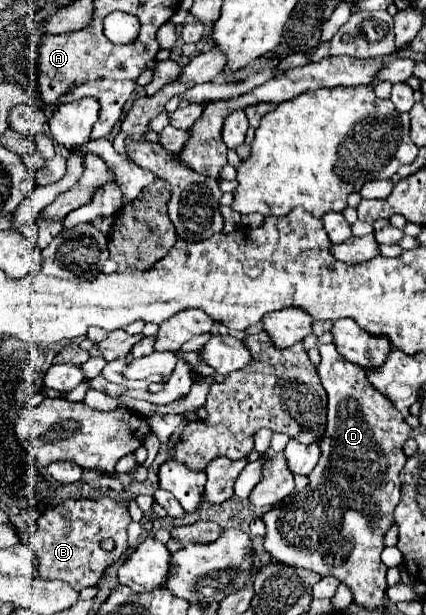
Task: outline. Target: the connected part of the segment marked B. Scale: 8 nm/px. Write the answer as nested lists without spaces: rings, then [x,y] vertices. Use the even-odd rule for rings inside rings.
[[[102,496],[98,500],[66,500],[56,508],[44,512],[38,520],[38,530],[28,542],[38,556],[38,576],[46,580],[64,580],[74,590],[96,586],[104,576],[104,570],[128,550],[126,528],[130,520],[132,518],[128,514],[126,500],[114,500],[108,496]],[[104,538],[112,538],[116,542],[116,548],[112,552],[104,552],[100,548],[100,542]]]

